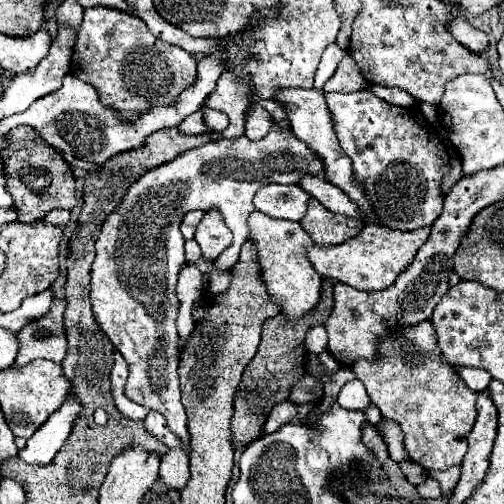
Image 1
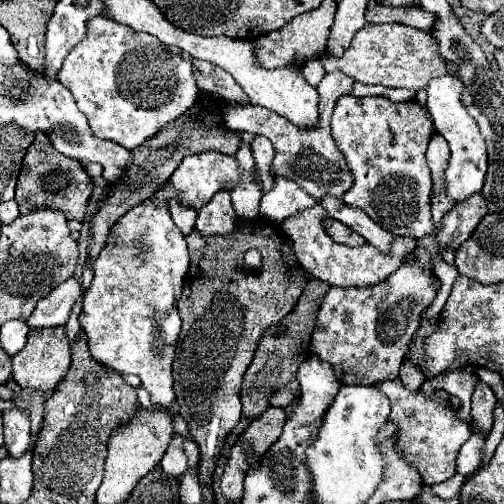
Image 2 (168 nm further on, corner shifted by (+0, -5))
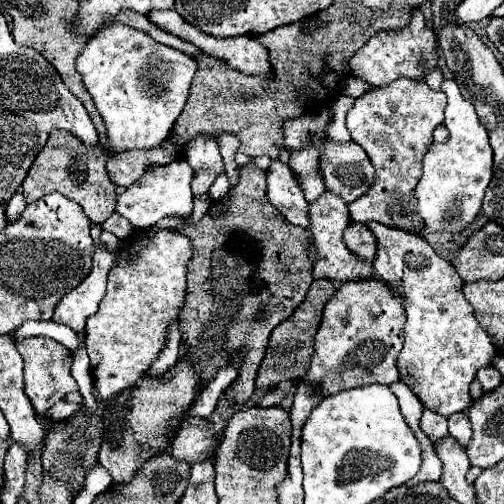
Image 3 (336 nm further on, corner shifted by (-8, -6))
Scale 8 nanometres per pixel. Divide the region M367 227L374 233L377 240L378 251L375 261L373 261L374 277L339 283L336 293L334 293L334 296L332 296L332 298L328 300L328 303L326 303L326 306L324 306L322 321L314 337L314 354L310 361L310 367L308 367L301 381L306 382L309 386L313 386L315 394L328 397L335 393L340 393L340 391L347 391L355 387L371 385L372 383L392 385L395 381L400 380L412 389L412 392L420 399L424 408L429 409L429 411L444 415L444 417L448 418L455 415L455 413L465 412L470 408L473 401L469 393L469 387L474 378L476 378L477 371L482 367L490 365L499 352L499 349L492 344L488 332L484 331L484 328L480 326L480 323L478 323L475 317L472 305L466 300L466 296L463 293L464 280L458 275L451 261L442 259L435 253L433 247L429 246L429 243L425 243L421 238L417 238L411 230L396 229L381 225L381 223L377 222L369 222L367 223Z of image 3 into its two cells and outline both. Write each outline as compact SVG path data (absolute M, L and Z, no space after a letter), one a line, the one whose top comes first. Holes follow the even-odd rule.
M367 223L377 240L373 276L401 298L405 310L404 343L397 356L399 380L406 383L424 408L450 418L472 404L470 384L477 371L490 365L499 352L475 317L463 293L464 280L451 261L442 259L413 232Z
M378 278L339 283L336 293L324 306L322 321L314 337L314 354L310 367L301 381L313 386L315 394L320 394L322 397L372 383L392 385L395 381L399 381L397 356L404 343L404 322L405 310L401 298Z

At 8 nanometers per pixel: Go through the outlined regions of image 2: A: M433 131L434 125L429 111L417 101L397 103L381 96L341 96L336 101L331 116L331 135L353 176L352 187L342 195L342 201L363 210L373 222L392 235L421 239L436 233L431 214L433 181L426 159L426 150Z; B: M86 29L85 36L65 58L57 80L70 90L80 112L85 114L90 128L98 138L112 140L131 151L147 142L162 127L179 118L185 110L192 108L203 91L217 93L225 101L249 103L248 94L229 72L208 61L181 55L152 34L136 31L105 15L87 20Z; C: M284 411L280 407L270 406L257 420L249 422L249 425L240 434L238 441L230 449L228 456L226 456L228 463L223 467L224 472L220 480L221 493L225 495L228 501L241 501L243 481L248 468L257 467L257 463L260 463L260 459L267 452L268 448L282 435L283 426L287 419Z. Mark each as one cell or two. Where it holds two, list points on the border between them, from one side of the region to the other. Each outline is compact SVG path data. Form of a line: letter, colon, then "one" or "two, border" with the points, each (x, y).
A: one
B: two, border (190, 58), (193, 78), (197, 87), (202, 91)
C: one

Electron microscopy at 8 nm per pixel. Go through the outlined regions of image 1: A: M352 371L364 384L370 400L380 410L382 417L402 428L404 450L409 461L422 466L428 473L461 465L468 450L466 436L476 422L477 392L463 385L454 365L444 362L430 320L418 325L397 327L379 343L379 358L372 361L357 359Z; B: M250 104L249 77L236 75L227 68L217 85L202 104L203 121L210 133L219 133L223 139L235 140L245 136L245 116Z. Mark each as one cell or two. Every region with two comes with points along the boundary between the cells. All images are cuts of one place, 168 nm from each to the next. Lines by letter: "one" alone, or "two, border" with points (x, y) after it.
A: one
B: two, border (205, 103), (210, 108), (222, 111), (228, 117), (228, 124), (222, 134)

